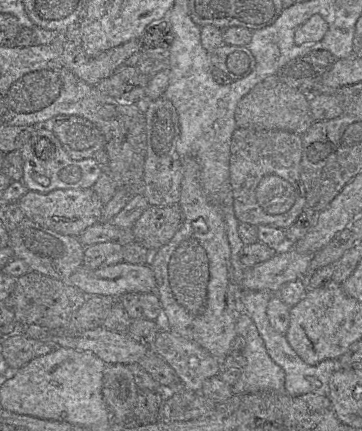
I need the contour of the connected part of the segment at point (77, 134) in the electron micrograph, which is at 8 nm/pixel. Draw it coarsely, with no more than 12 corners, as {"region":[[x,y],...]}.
{"region":[[59,115],[49,127],[74,160],[105,148],[85,118]]}

